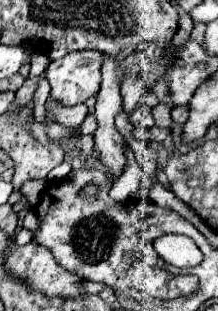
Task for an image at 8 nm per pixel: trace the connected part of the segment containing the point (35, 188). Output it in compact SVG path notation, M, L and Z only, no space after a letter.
M31 179L31 181L25 181L23 187L21 187L21 195L25 195L29 201L31 201L31 209L35 209L35 203L39 201L39 195L43 193L43 187L45 187L45 179Z

